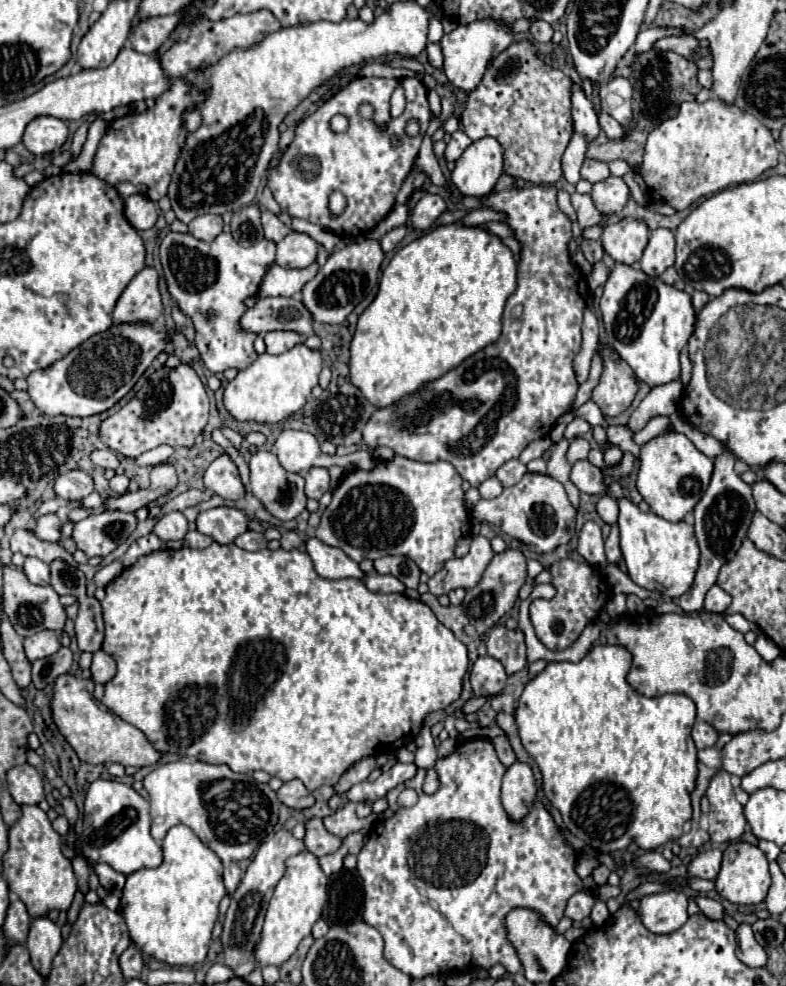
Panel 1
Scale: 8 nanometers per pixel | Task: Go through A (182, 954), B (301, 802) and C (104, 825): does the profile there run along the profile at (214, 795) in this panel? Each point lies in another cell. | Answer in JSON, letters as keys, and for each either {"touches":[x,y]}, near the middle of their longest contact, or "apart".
{"A":{"touches":[198,839]},"B":{"touches":[277,797]},"C":{"touches":[150,823]}}

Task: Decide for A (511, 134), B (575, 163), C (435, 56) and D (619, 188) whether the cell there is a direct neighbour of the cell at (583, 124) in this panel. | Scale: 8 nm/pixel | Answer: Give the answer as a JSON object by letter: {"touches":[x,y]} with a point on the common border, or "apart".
{"A":{"touches":[571,108]},"B":{"touches":[582,136]},"C":"apart","D":"apart"}

